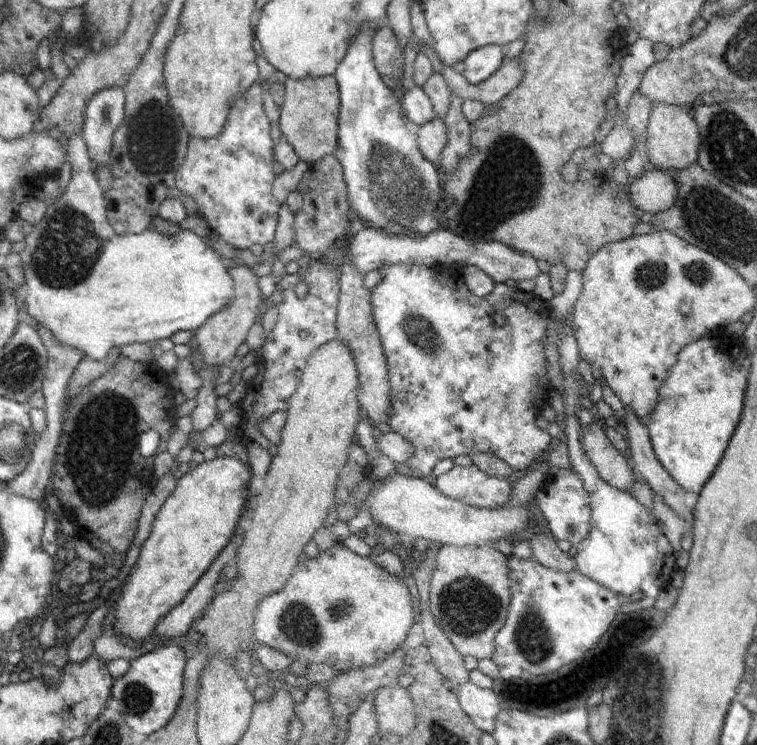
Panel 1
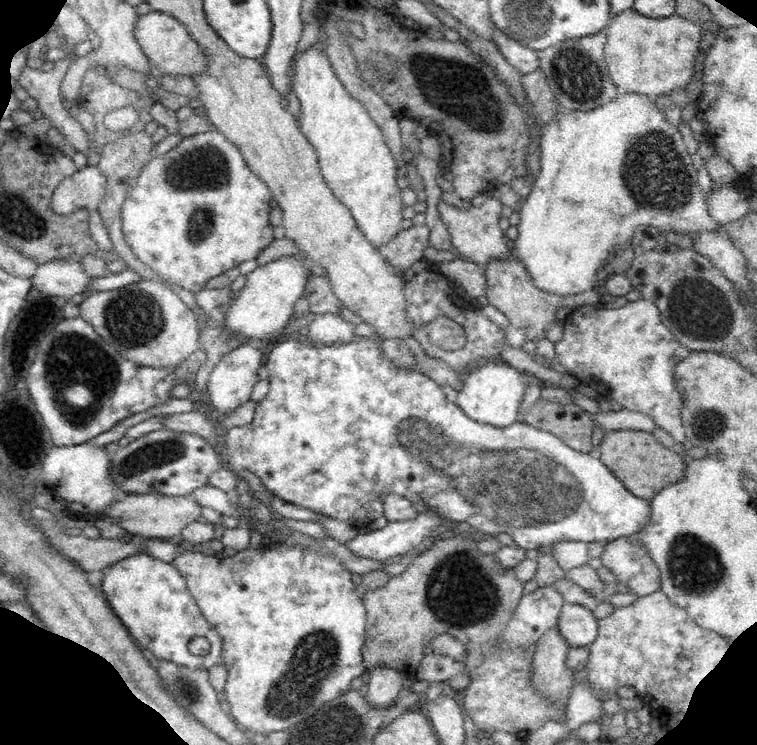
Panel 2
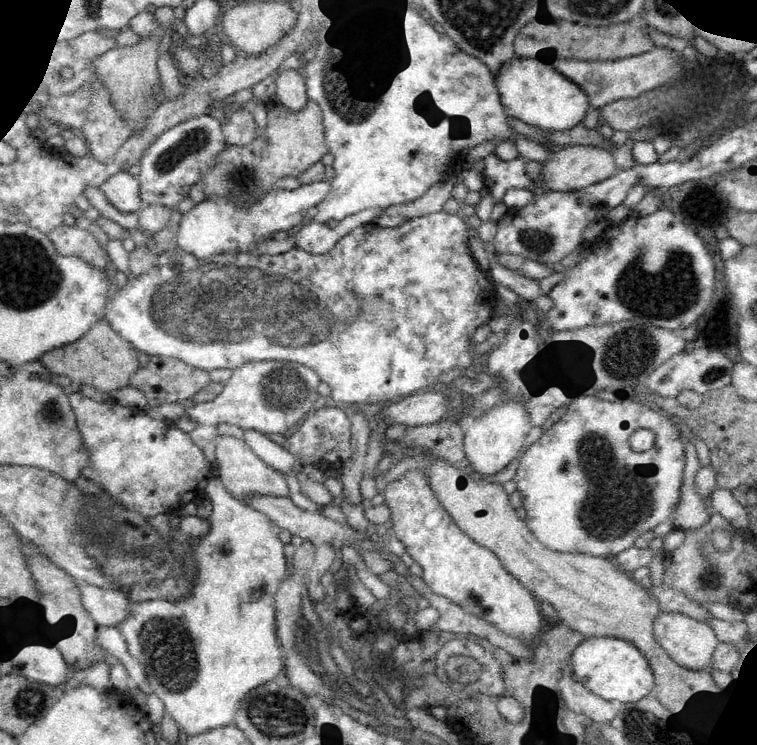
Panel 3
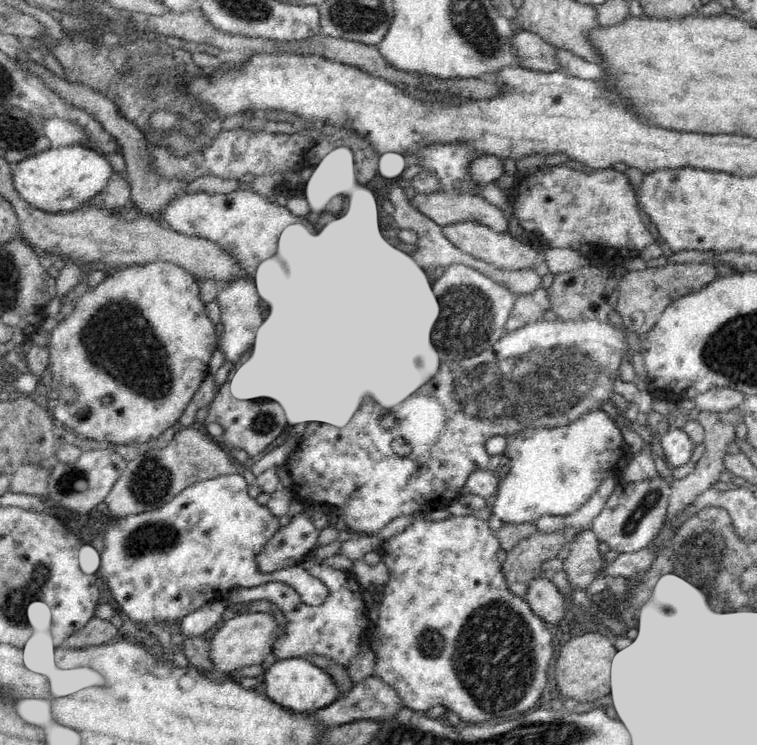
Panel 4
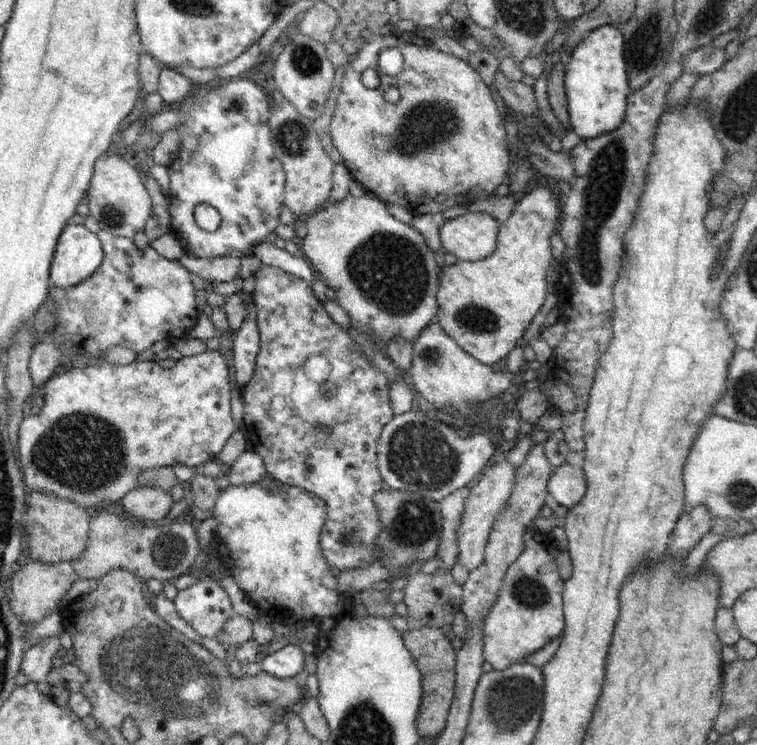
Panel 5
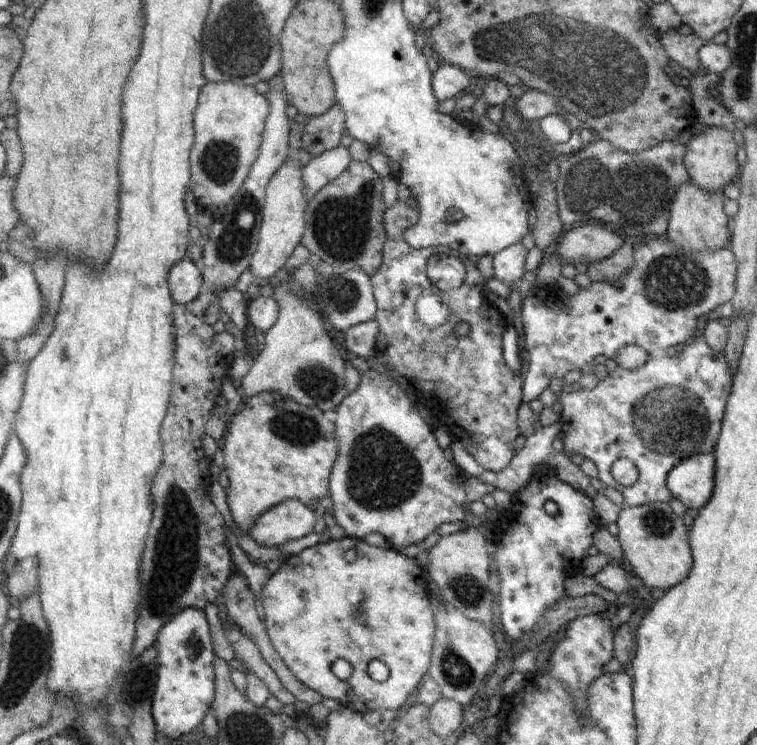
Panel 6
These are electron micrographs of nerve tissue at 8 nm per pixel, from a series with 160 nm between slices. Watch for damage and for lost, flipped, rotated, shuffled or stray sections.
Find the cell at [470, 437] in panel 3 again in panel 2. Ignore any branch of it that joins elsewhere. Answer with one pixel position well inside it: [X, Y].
[264, 308]

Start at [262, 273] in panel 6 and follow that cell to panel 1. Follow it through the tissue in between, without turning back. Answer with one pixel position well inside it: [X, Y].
[217, 341]

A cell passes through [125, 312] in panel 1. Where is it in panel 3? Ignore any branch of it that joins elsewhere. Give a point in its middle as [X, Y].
[202, 654]

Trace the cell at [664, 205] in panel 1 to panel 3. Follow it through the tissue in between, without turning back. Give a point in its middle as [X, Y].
[292, 87]

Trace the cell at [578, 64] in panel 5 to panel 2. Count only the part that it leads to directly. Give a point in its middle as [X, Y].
[235, 10]

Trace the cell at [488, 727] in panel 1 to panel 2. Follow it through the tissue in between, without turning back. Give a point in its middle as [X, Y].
[62, 278]

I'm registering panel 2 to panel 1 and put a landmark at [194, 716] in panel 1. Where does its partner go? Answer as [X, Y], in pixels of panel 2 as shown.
[191, 30]

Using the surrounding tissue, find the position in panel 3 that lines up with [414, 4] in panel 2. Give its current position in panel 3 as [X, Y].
[449, 736]

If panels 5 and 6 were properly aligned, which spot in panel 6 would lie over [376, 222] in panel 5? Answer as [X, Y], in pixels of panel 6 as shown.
[389, 523]

